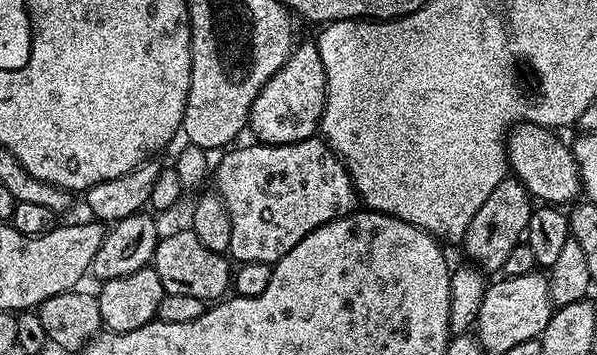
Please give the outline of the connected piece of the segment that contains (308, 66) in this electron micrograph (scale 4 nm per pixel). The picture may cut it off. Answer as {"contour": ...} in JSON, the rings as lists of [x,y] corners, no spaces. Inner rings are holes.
{"contour":[[[309,41],[302,47],[301,44],[294,46],[289,60],[266,81],[259,97],[255,97],[249,114],[248,130],[253,130],[253,135],[257,138],[254,140],[265,145],[298,143],[314,138],[321,125],[321,116],[325,113],[326,90],[325,68],[321,66],[316,42]]]}

